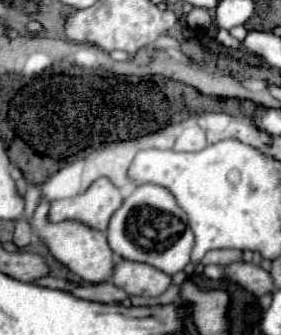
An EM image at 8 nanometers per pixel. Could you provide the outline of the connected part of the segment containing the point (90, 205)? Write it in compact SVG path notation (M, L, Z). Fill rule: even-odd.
M99 178L75 198L53 200L47 218L49 222L75 220L103 232L107 230L107 222L111 214L121 206L121 202L121 190L109 178Z

